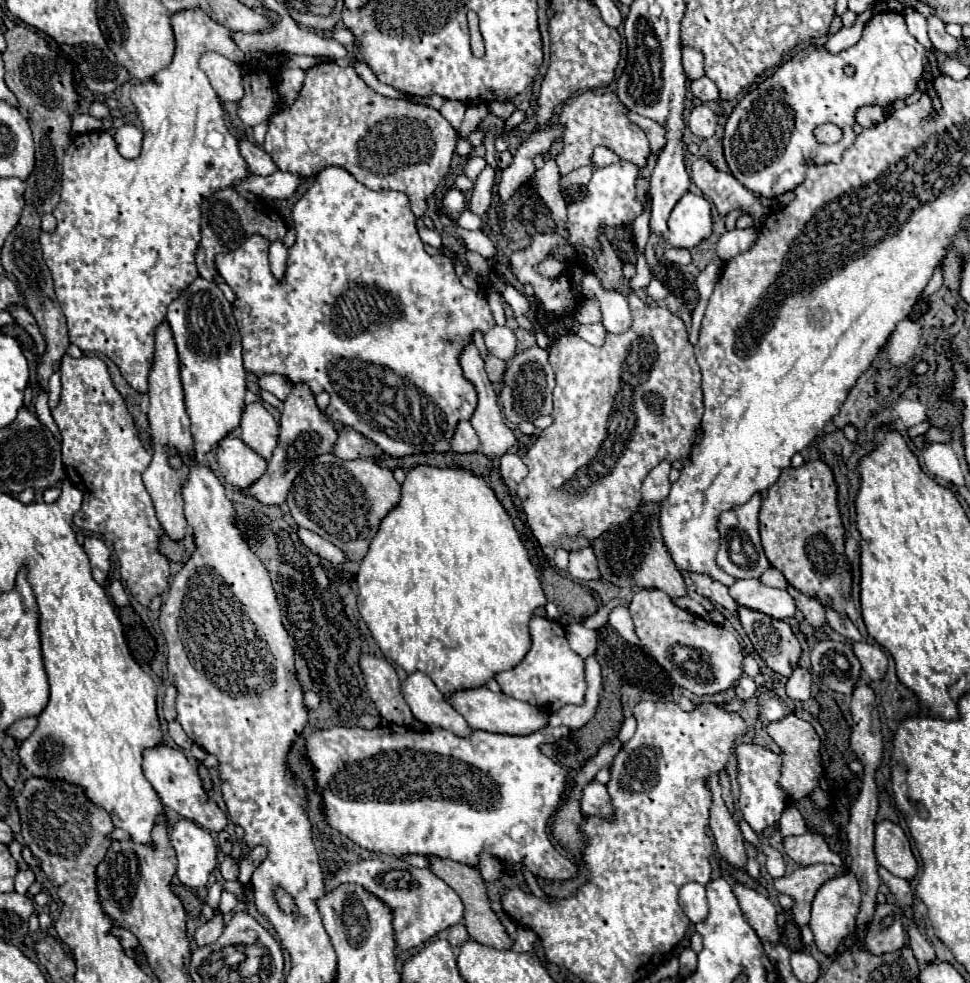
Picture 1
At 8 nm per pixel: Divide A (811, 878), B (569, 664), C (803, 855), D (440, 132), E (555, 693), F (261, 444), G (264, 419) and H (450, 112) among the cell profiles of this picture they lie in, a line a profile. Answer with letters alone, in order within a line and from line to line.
A
B E
C
D
F G
H

